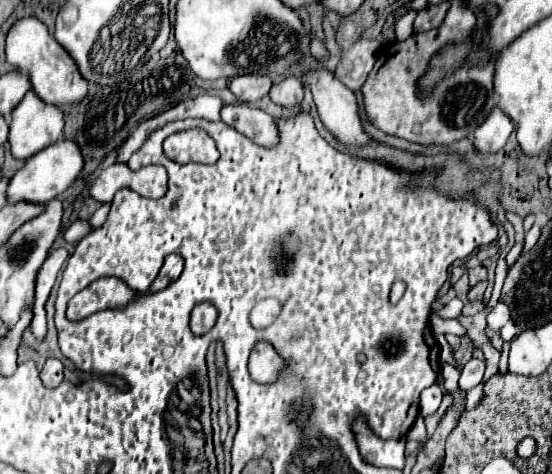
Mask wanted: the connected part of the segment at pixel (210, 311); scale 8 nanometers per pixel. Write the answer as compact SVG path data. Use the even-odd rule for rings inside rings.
M201 302L193 308L191 312L191 320L189 320L189 328L193 334L205 334L209 332L217 322L217 308L209 302Z

